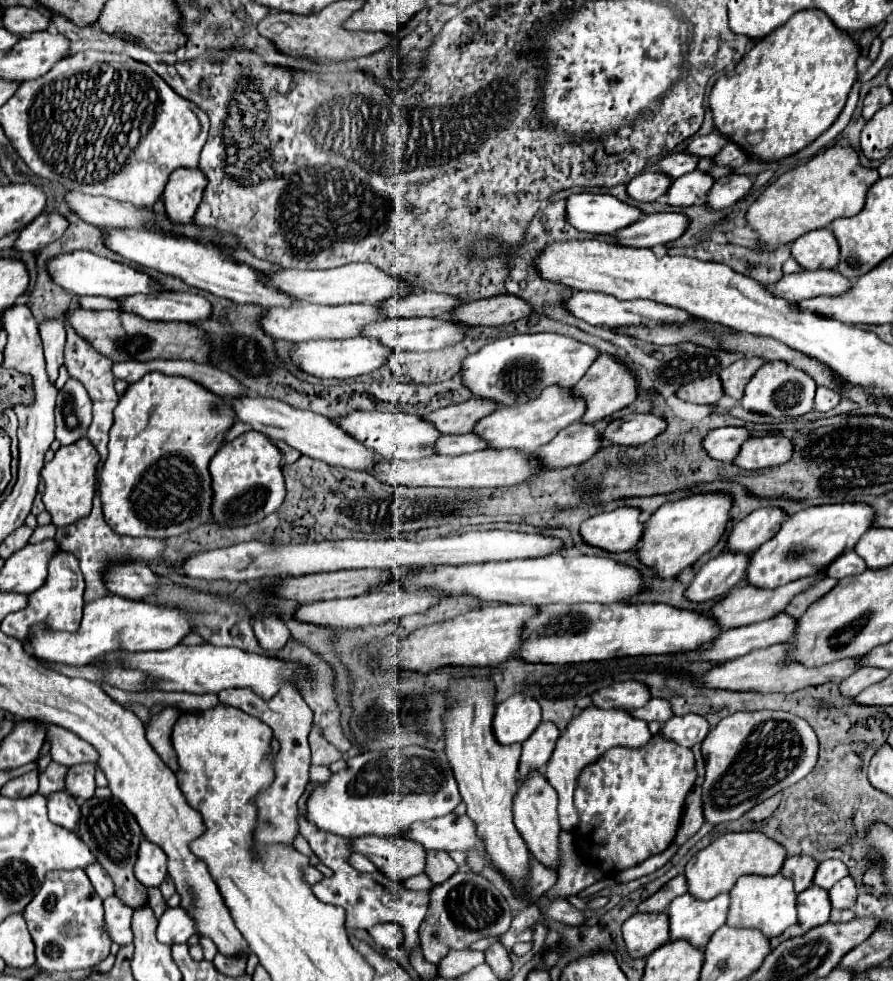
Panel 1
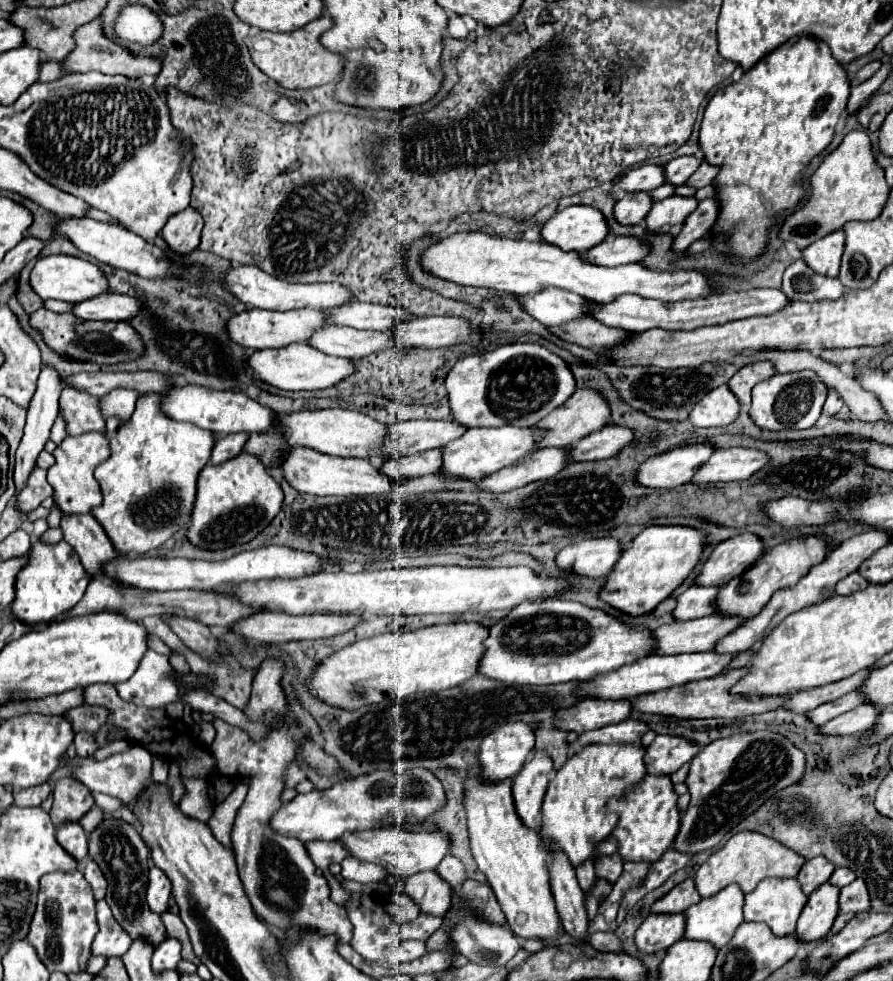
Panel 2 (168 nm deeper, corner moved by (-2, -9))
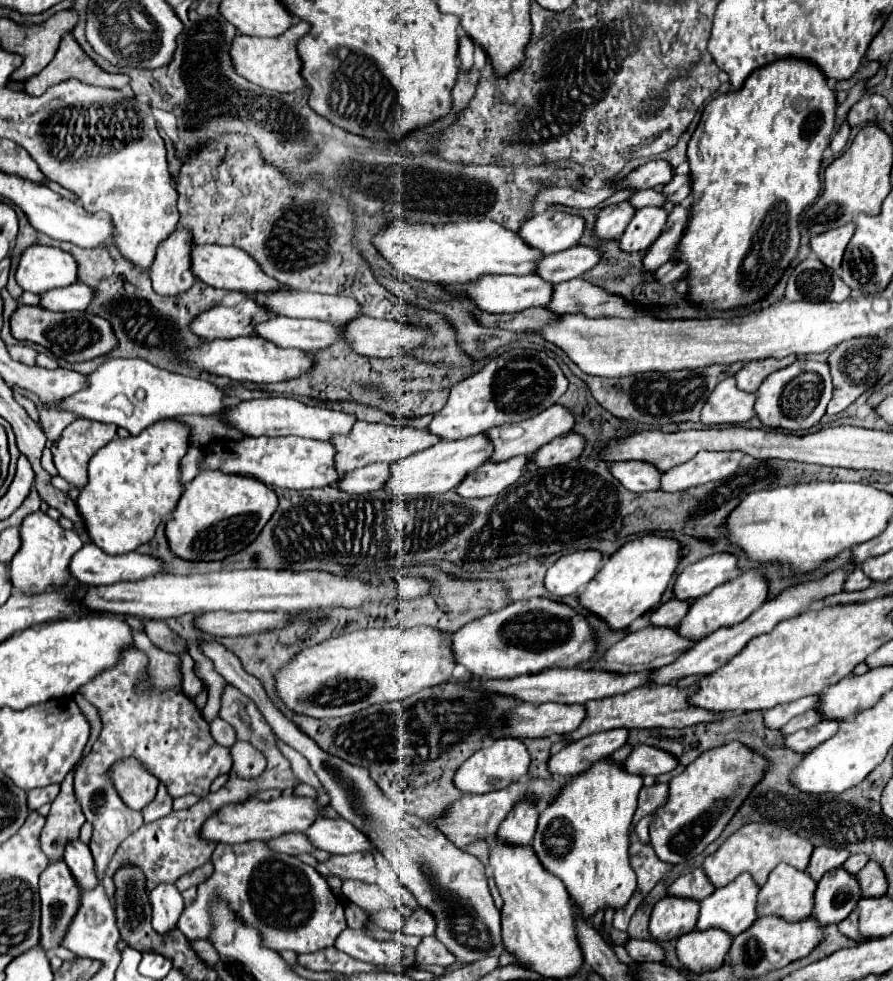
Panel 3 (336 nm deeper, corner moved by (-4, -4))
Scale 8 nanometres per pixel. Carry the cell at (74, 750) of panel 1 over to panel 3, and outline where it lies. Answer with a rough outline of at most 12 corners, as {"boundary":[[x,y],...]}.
{"boundary":[[134,759],[116,763],[112,779],[134,811],[152,803],[160,781]]}

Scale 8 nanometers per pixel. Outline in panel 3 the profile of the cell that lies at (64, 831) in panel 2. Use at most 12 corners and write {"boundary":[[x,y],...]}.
{"boundary":[[66,845],[64,861],[82,893],[98,885],[88,845]]}

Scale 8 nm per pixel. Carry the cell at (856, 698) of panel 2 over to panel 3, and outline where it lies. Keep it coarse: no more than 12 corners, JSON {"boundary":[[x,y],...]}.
{"boundary":[[814,709],[790,719],[780,729],[782,735],[808,729],[820,721]]}

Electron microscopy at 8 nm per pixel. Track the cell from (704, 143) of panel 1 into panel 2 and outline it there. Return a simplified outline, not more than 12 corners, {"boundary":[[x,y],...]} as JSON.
{"boundary":[[680,156],[664,166],[668,182],[682,186],[704,160]]}

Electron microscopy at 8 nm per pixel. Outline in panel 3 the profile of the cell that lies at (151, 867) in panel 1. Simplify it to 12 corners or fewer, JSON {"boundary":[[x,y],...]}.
{"boundary":[[174,885],[150,893],[152,927],[166,935],[176,929],[184,899]]}

